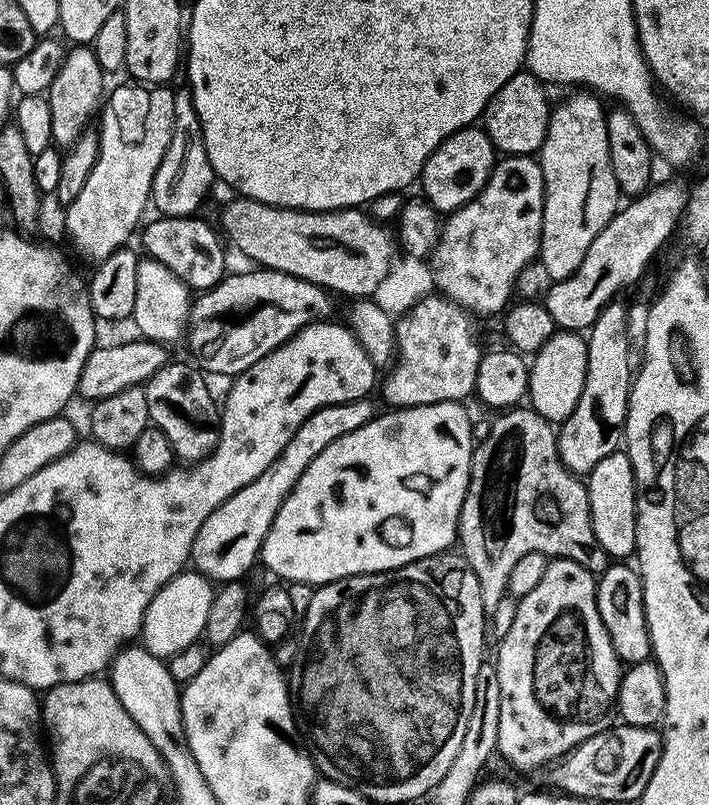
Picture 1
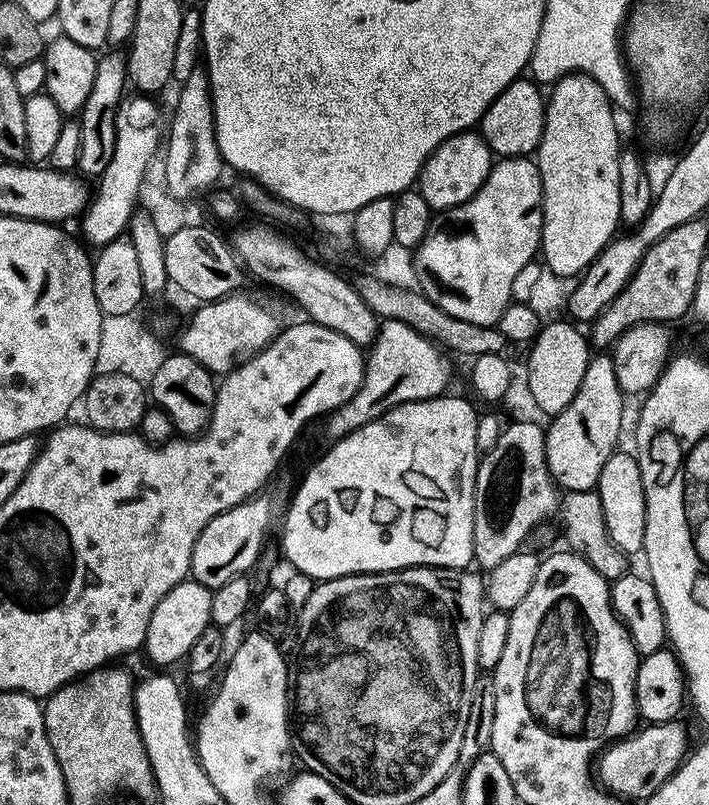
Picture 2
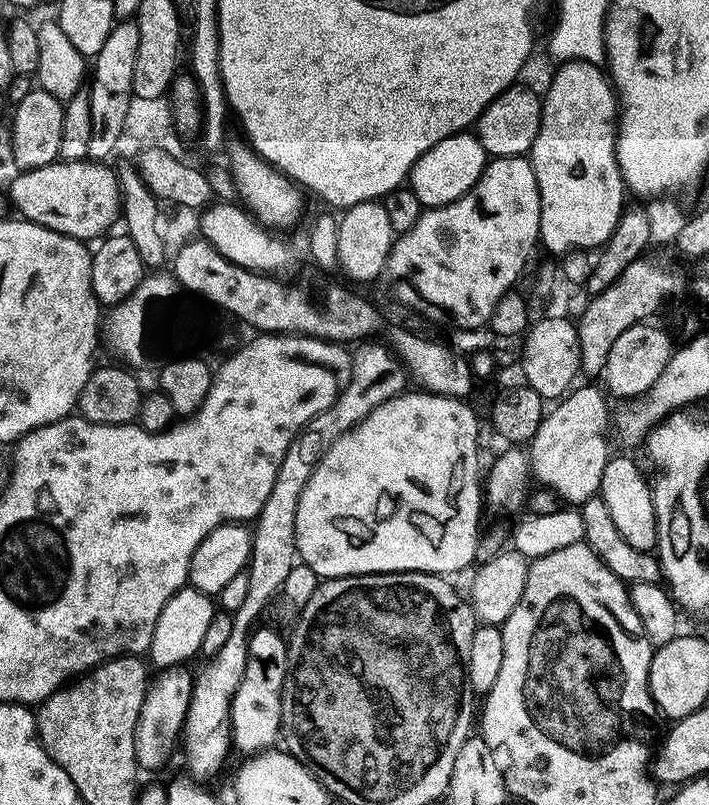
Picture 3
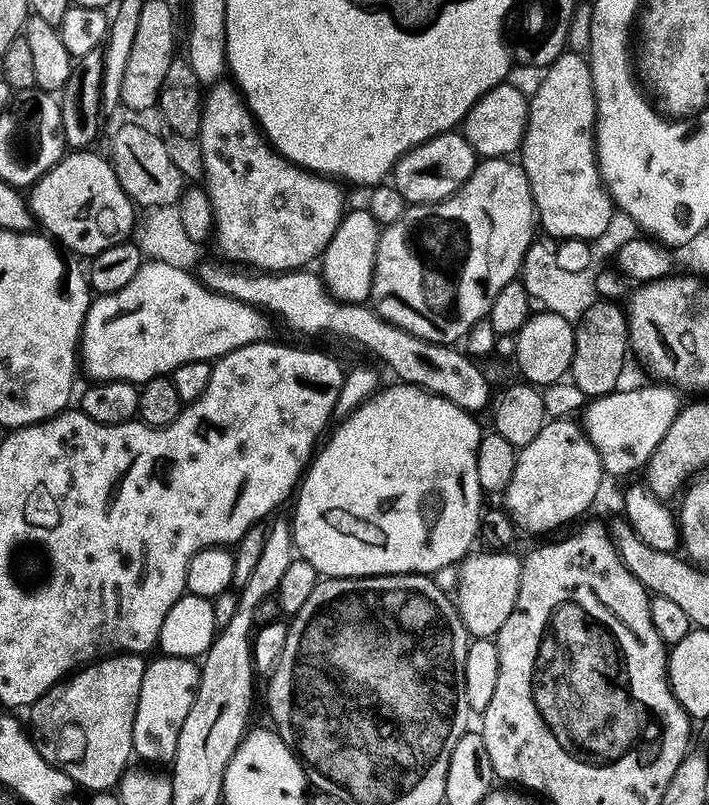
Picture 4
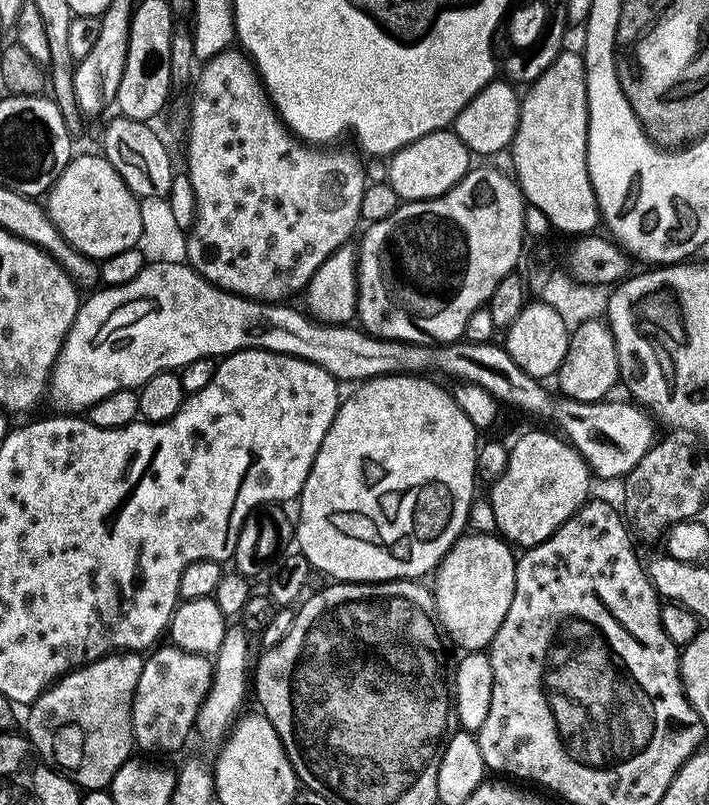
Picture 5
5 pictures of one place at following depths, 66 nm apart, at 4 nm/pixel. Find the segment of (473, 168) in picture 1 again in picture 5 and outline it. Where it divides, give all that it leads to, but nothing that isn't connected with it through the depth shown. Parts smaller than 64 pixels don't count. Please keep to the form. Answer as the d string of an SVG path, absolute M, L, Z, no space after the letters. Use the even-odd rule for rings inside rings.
M445 130L406 146L391 157L389 164L392 165L388 168L386 180L394 186L401 201L436 200L446 189L458 186L473 171L474 157L472 151L456 137L455 131Z

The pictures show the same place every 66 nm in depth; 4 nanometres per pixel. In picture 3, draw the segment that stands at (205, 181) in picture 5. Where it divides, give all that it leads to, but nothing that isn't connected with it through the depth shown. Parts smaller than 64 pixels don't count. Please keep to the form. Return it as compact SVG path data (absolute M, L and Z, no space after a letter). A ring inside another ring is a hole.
M229 143L228 164L232 167L232 180L236 183L236 190L240 194L239 203L269 230L278 228L292 228L304 216L305 193L300 185L293 182L288 176L272 168L247 143Z

